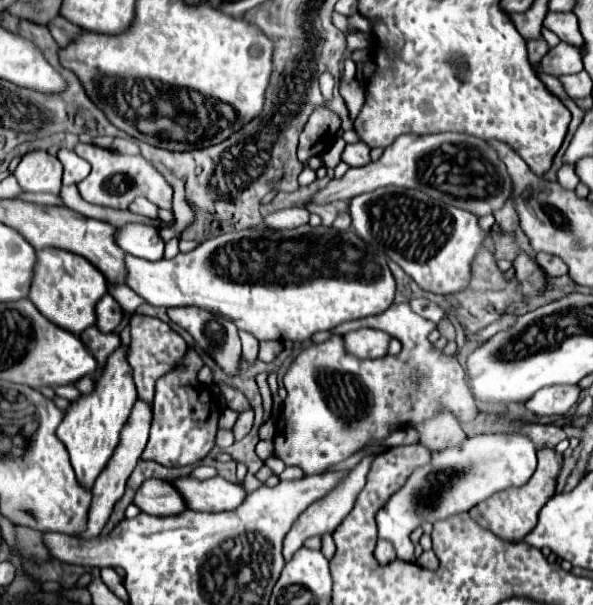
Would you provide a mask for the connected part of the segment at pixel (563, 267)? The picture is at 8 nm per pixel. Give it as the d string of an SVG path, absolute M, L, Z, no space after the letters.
M539 252L539 254L537 254L537 262L539 262L539 266L541 266L547 274L551 274L553 278L567 274L567 264L561 262L559 256L553 256L553 254L547 254L547 252Z

